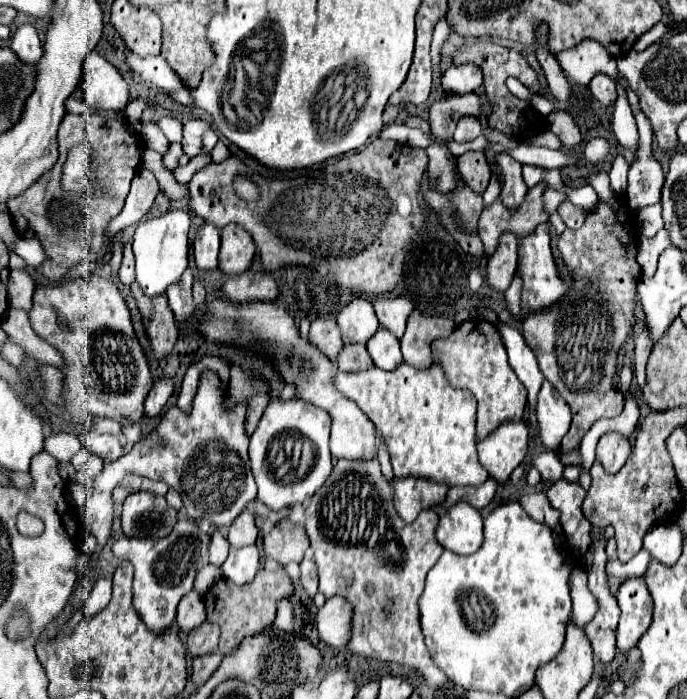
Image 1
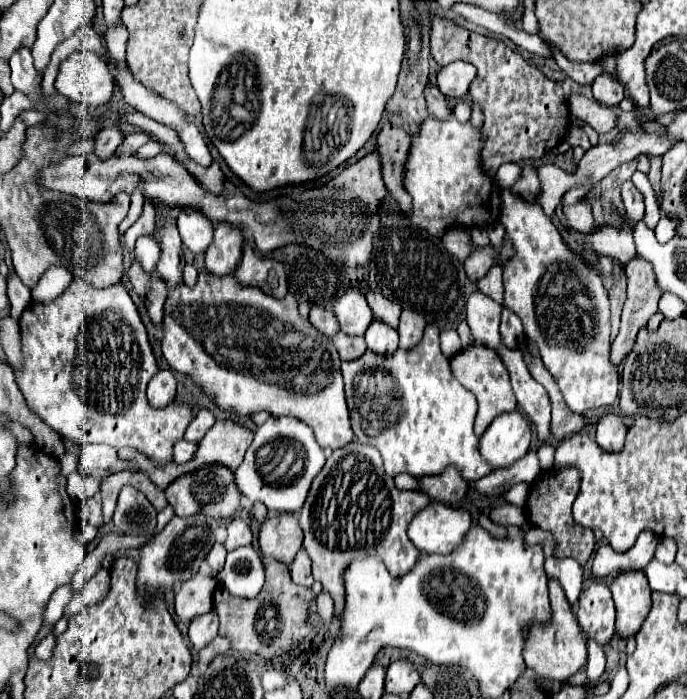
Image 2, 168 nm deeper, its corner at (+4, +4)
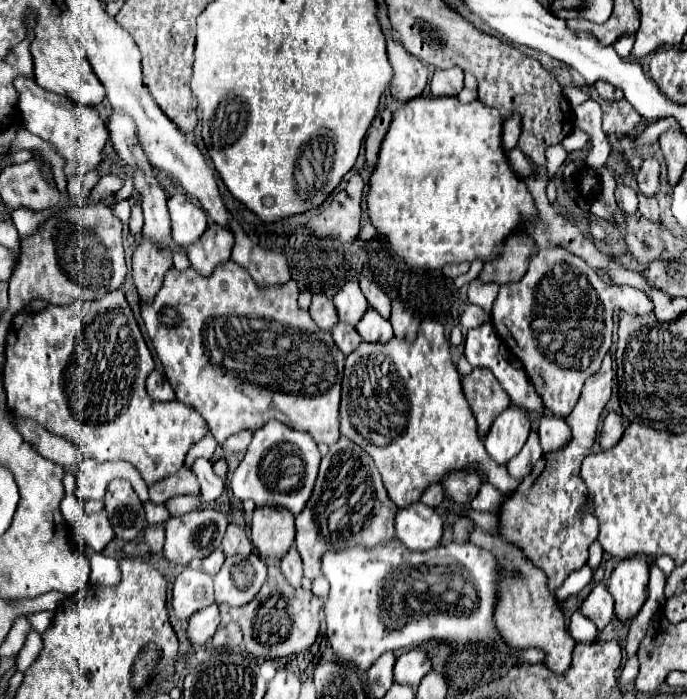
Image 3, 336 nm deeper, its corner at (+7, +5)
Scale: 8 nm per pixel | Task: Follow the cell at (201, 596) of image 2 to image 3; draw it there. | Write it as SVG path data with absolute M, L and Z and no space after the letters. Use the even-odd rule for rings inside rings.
M182 569L172 589L172 609L180 621L188 621L196 611L214 603L212 577L200 569Z

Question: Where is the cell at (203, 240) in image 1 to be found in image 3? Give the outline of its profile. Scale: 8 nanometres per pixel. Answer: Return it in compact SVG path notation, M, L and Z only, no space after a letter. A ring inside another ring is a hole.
M174 195L168 199L168 211L170 211L170 221L172 221L172 239L188 247L206 231L206 213L192 203L186 195Z

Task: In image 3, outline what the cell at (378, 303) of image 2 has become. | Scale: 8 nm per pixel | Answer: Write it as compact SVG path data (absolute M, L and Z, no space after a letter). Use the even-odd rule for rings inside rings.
M360 279L360 289L362 289L364 297L368 299L370 307L374 307L384 319L388 319L390 317L390 299L388 299L388 295L378 285L372 285L368 279Z

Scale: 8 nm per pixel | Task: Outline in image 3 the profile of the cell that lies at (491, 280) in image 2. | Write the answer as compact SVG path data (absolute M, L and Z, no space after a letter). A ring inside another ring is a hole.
M490 283L490 285L470 285L468 299L470 299L470 303L476 303L486 313L490 313L490 307L492 307L496 295L498 295L498 289L500 289L500 285L496 285L496 283Z

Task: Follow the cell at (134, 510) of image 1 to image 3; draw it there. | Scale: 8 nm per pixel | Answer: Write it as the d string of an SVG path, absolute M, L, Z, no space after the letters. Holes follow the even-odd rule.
M114 479L104 495L104 509L114 529L114 535L122 541L132 541L144 529L144 509L126 479Z

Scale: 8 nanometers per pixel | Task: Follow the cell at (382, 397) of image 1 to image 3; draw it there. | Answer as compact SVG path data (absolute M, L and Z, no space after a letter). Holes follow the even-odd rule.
M424 319L414 341L392 337L388 343L360 343L356 351L346 357L342 379L342 403L340 403L340 433L358 443L376 463L388 497L402 509L416 503L426 487L440 483L450 471L476 469L482 471L486 481L498 491L510 495L518 487L506 465L498 465L486 453L478 433L476 419L460 387L460 375L452 363L450 341L444 327L434 319Z

